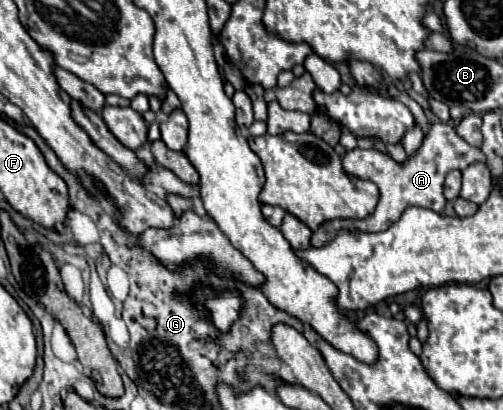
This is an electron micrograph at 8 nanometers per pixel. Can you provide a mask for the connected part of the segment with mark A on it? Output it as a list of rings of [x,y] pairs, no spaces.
[[[435,120],[433,124],[429,124],[429,132],[423,138],[423,144],[419,146],[419,150],[411,156],[407,156],[407,160],[403,164],[395,162],[391,158],[391,154],[369,148],[369,150],[349,150],[343,156],[343,168],[349,174],[355,174],[359,178],[367,178],[371,182],[375,182],[379,186],[381,198],[379,204],[375,208],[375,212],[371,216],[367,216],[365,220],[331,220],[327,224],[323,224],[317,232],[313,232],[311,238],[311,246],[319,248],[319,246],[327,246],[329,242],[335,240],[335,236],[345,230],[351,234],[375,234],[375,232],[383,232],[387,230],[391,224],[395,224],[403,210],[407,210],[409,206],[419,206],[419,208],[429,208],[435,212],[443,212],[447,200],[443,196],[443,180],[445,174],[449,170],[461,170],[467,168],[475,162],[487,162],[485,154],[481,148],[469,146],[467,142],[463,142],[463,138],[459,138],[459,134],[455,132],[455,126],[447,124],[447,122],[439,122]]]

